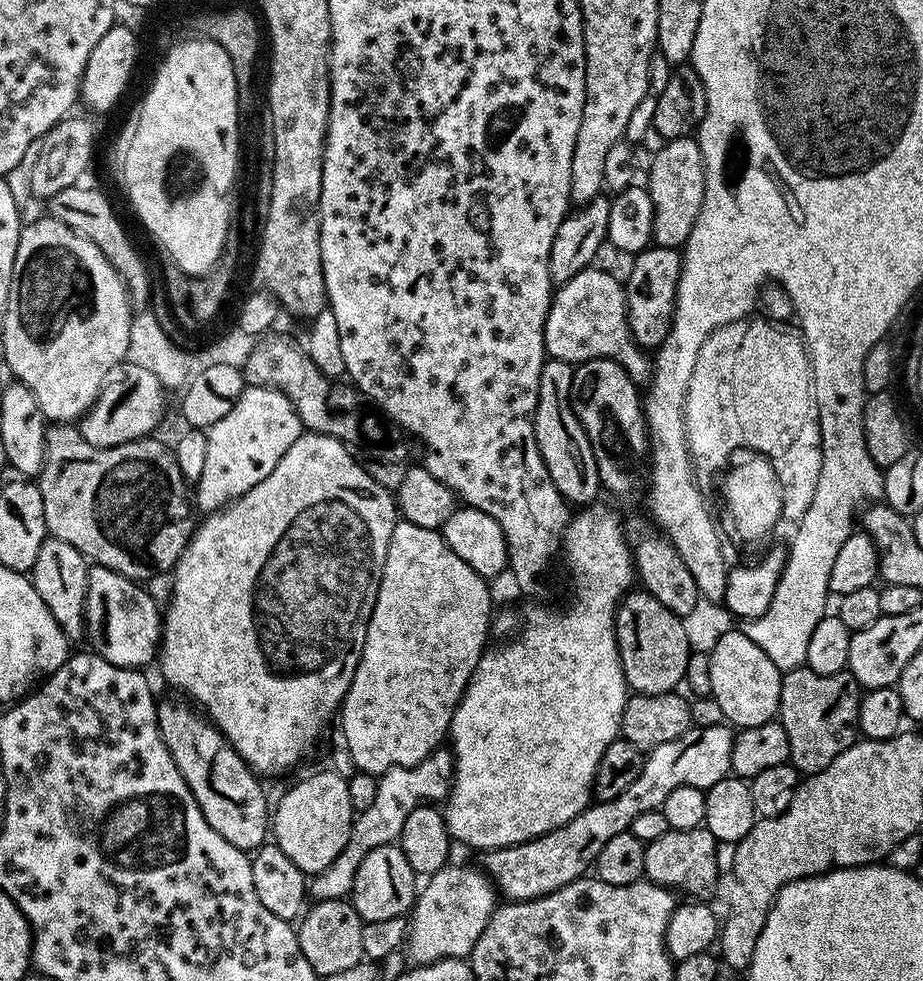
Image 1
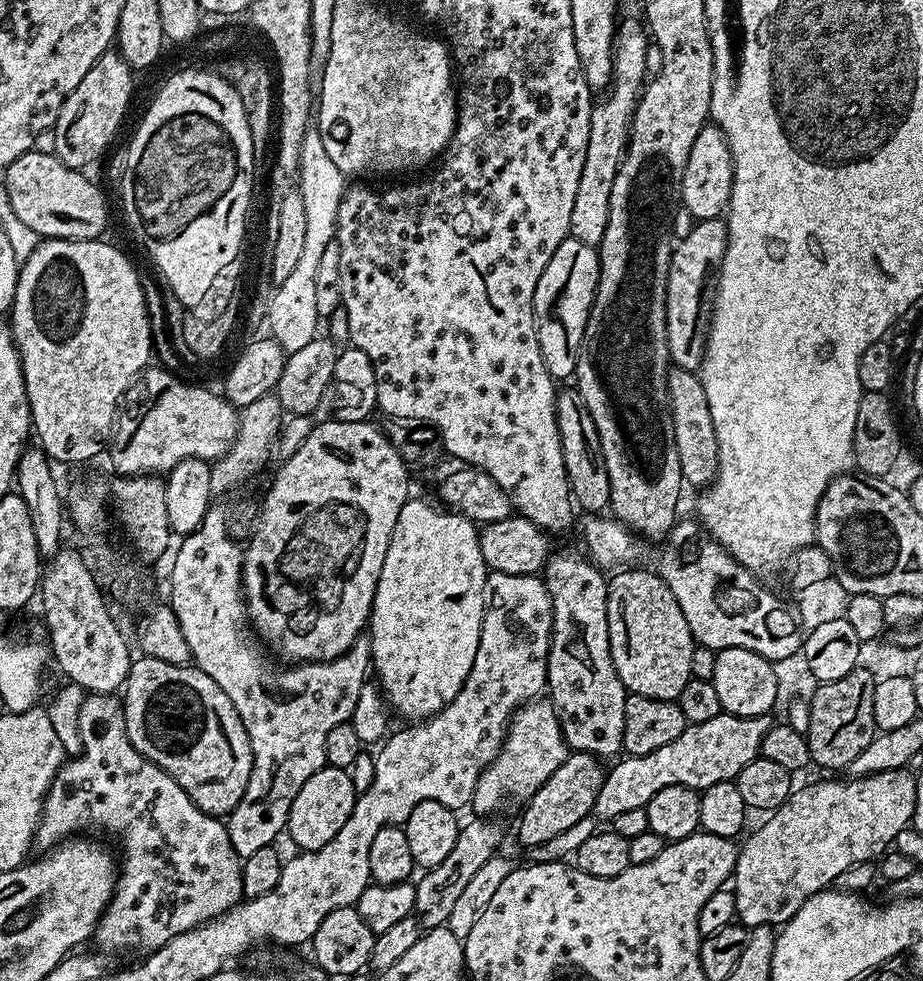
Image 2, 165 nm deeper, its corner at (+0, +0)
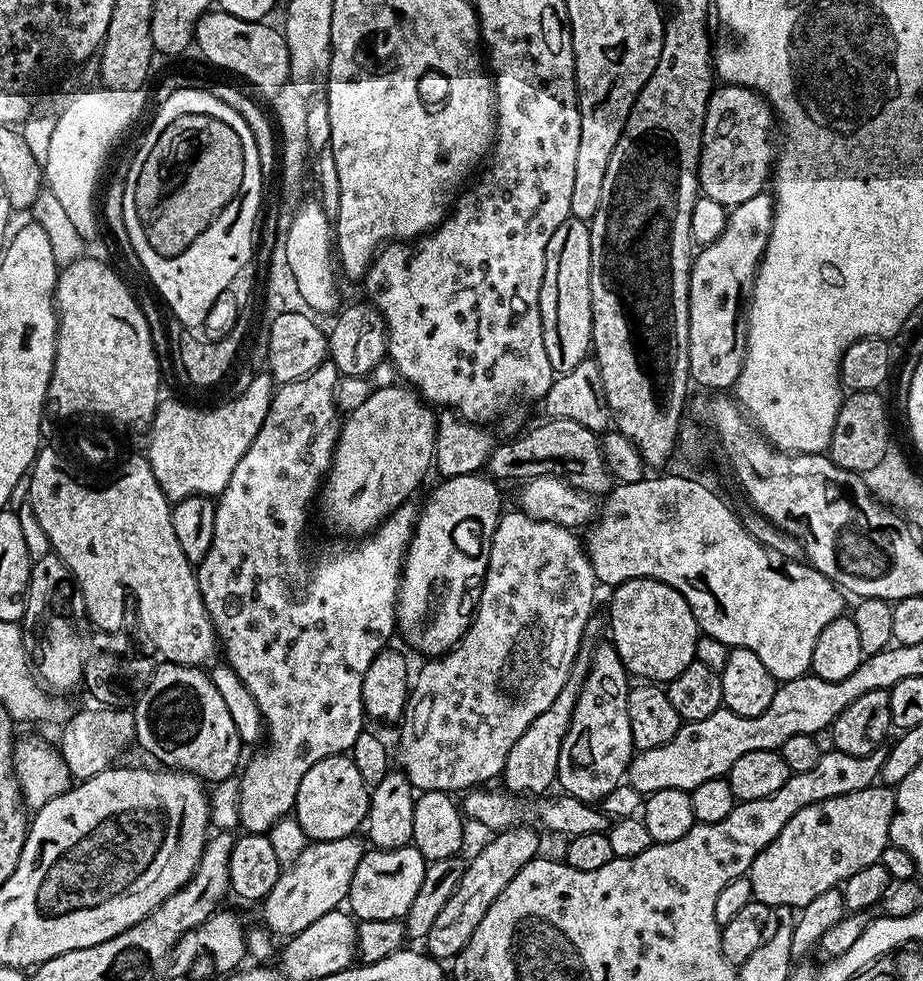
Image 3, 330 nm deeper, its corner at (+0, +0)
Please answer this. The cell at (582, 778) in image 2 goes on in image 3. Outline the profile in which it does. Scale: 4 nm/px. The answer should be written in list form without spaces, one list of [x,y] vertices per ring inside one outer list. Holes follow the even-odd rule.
[[[513,826],[495,833],[491,837],[493,840],[472,861],[469,859],[465,863],[464,873],[454,894],[446,898],[446,906],[442,906],[438,918],[434,918],[434,926],[430,926],[430,934],[422,941],[427,955],[432,959],[448,962],[455,958],[464,949],[466,942],[470,942],[474,930],[478,930],[478,922],[486,918],[486,910],[494,906],[494,898],[498,898],[498,894],[510,886],[510,878],[514,878],[522,866],[537,859],[541,833],[535,827],[524,827]]]

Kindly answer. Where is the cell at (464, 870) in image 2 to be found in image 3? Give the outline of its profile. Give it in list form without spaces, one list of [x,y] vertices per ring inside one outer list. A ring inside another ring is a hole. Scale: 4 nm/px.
[[[594,614],[586,622],[583,630],[583,638],[580,640],[579,652],[572,663],[570,674],[554,702],[547,707],[526,728],[522,737],[510,748],[507,754],[504,770],[502,773],[503,787],[511,792],[512,795],[525,798],[524,796],[542,796],[552,784],[555,785],[558,756],[561,754],[562,739],[566,736],[566,730],[569,729],[570,718],[573,717],[574,706],[577,705],[578,694],[585,684],[586,675],[590,670],[590,663],[593,661],[594,650],[601,643],[601,634],[606,630],[606,620],[603,615]]]

